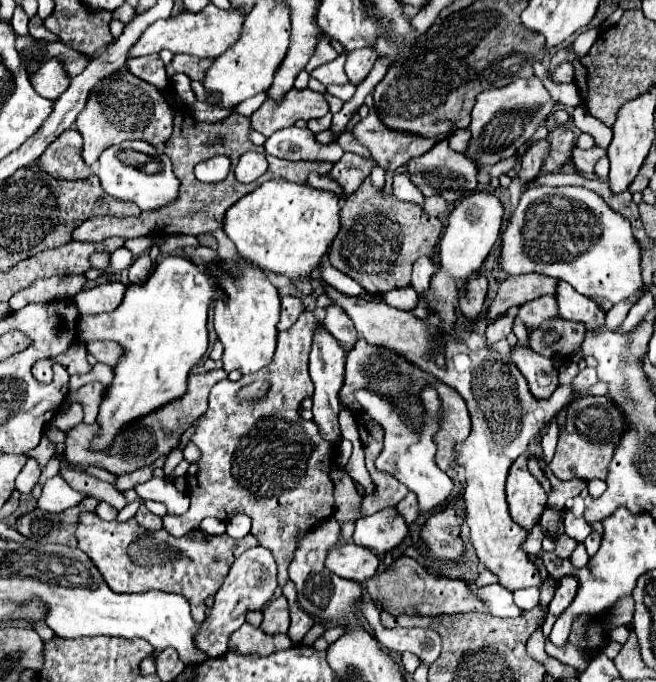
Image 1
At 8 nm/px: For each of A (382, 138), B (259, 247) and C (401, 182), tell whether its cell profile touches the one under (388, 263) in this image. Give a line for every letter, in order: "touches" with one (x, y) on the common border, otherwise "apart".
A: touches (386, 195)
B: touches (336, 235)
C: touches (407, 201)

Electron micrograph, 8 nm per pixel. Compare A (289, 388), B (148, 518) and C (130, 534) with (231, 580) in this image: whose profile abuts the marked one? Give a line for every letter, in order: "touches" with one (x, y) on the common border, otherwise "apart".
A: touches (273, 559)
B: apart
C: touches (231, 566)

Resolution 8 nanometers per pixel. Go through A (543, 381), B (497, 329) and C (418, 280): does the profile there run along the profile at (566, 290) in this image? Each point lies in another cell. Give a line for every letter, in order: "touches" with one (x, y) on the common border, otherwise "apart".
A: apart
B: apart
C: apart

